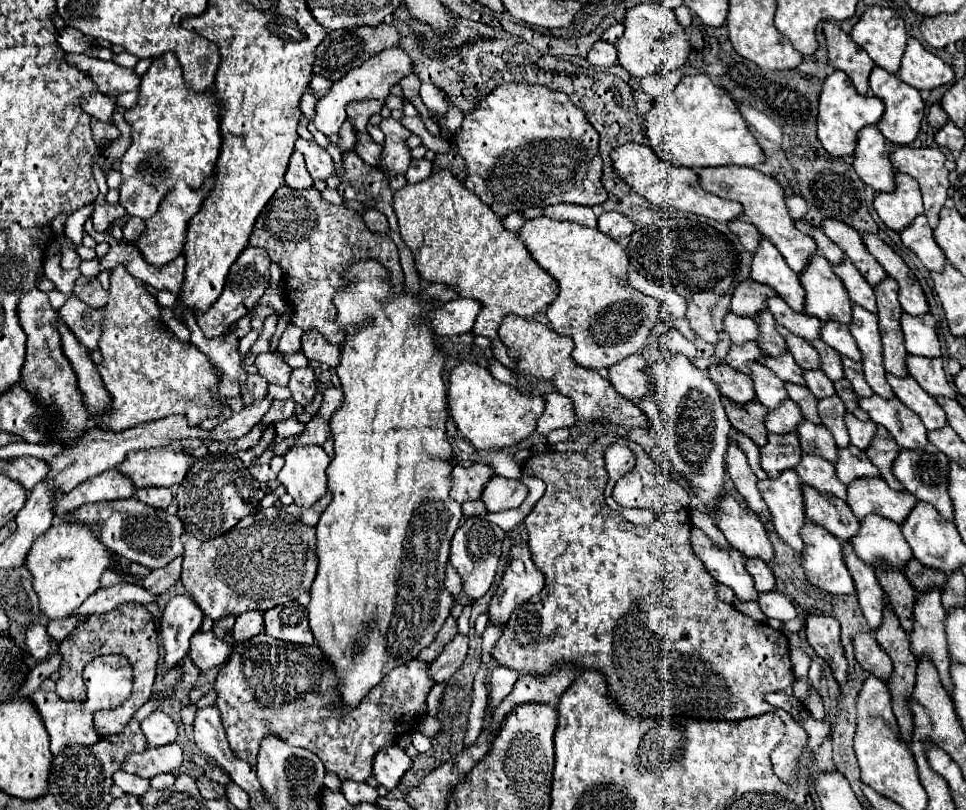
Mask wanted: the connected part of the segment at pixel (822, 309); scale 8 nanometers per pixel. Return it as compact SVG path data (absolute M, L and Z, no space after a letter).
M813 253L807 267L799 275L805 289L805 313L825 321L839 321L849 325L851 321L851 301L835 277L833 265L825 261L823 255Z

